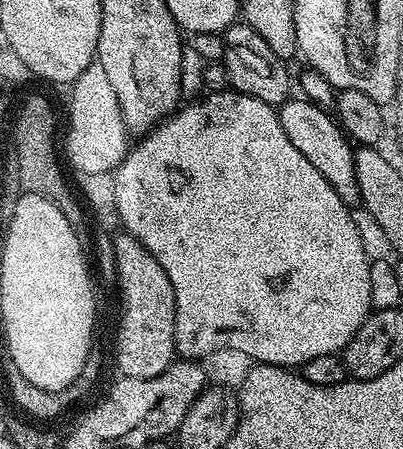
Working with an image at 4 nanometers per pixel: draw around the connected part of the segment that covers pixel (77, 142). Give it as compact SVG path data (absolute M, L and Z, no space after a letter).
M94 61L72 82L68 103L73 109L71 143L65 146L66 162L78 173L113 173L121 165L129 150L127 130L118 107L118 96L112 90L107 73Z

